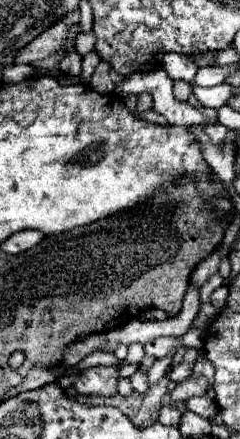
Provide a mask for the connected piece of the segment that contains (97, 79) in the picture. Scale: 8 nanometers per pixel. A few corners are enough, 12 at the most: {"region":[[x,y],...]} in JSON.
{"region":[[104,61],[96,67],[90,85],[98,93],[114,93]]}

